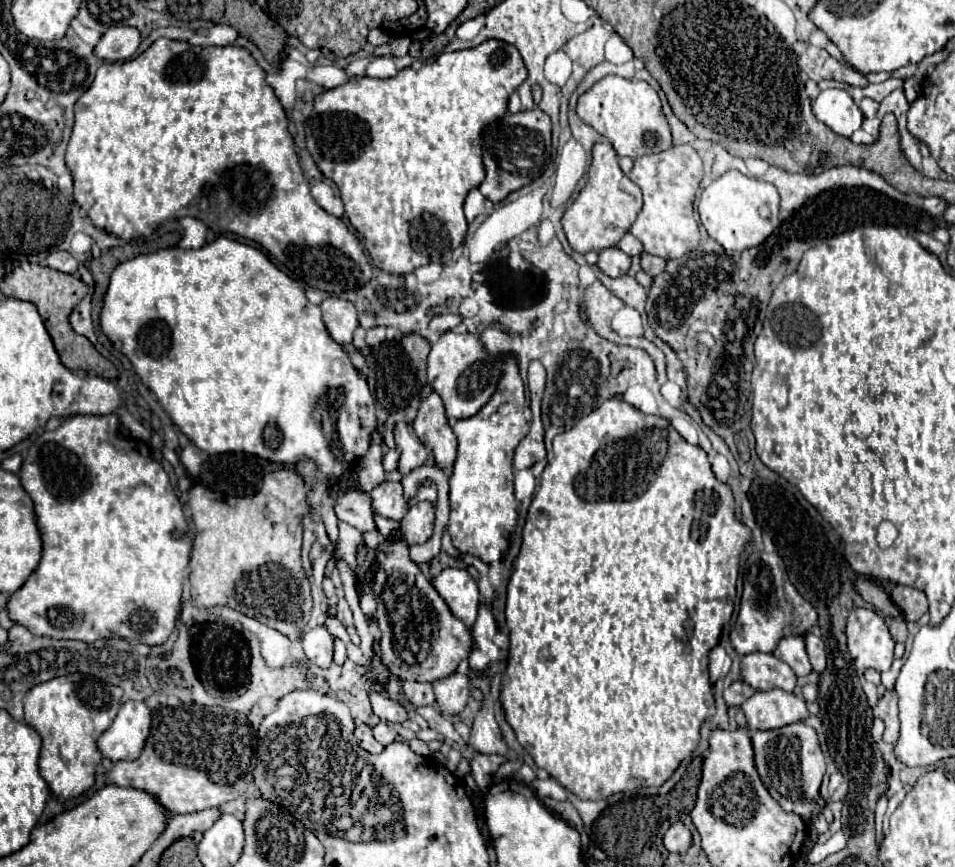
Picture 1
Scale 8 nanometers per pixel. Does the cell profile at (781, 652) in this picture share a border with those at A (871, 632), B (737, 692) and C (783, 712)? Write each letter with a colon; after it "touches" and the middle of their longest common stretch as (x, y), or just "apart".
A: apart
B: apart
C: apart

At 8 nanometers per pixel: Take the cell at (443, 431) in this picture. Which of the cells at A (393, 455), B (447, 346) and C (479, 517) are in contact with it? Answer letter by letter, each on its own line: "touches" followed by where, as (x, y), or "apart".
A: apart
B: touches (443, 405)
C: touches (456, 446)

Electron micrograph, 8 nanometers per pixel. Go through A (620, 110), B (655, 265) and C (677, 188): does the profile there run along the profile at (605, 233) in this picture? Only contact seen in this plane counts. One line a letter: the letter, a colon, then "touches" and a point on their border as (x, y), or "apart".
A: touches (612, 145)
B: apart
C: touches (642, 200)

